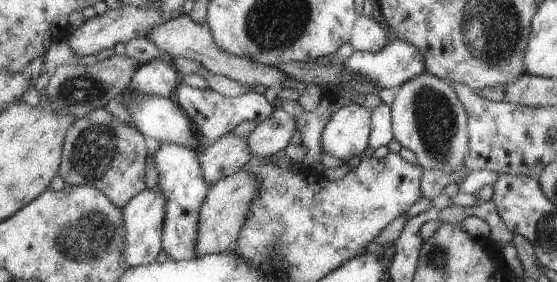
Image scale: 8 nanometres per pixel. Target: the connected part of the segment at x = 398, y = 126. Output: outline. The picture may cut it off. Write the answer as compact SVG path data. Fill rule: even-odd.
M426 72L412 77L396 89L391 104L391 132L400 147L414 153L416 163L426 170L453 172L467 160L467 112L450 83Z

